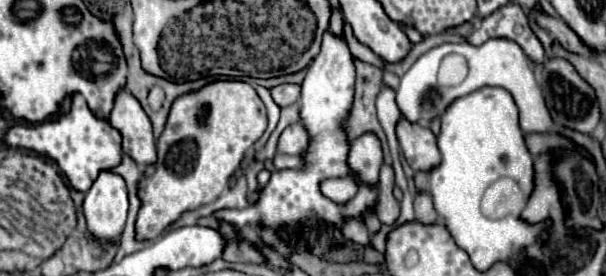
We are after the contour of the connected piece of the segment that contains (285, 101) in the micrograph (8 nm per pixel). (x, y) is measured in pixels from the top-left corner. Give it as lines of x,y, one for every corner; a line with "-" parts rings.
279,84
279,86
271,88
271,94
273,94
273,100
283,108
283,106
289,106
299,100
301,86
299,84

